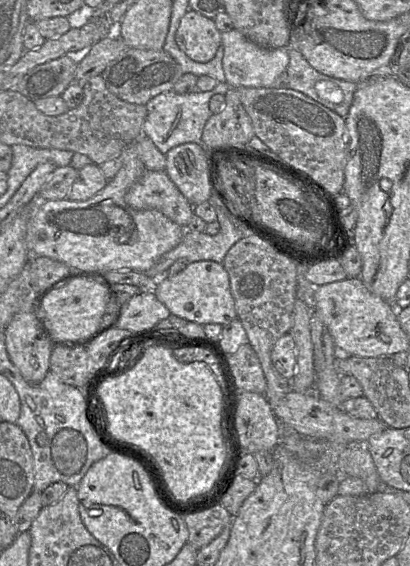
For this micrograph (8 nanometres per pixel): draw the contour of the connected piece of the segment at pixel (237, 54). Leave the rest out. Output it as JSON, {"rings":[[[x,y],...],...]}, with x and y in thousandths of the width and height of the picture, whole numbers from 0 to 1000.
{"rings":[[[578,51],[539,58],[546,81],[544,124],[563,155],[663,155],[666,147],[705,113],[700,83],[641,85],[607,71]]]}

